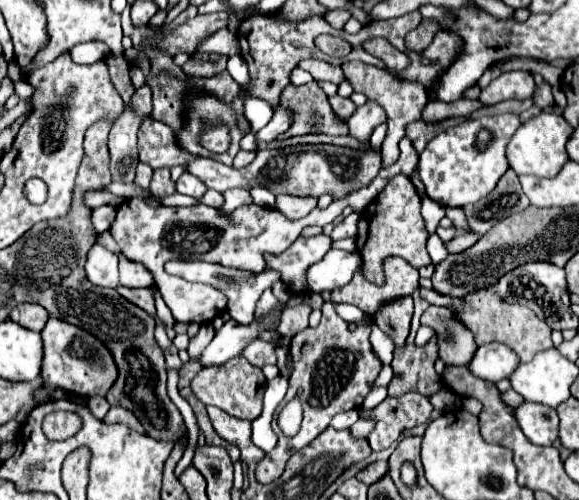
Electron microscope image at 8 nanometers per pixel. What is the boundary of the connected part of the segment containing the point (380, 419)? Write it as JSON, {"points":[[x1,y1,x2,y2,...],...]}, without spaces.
{"points":[[415,392,403,394,399,398,385,398,379,406,373,410,361,410,359,414,363,416,373,416,377,418,375,430,367,436,369,444,375,452,389,448,401,434,403,430,411,430,419,424,425,424,431,420,433,406,429,398,419,396]]}

